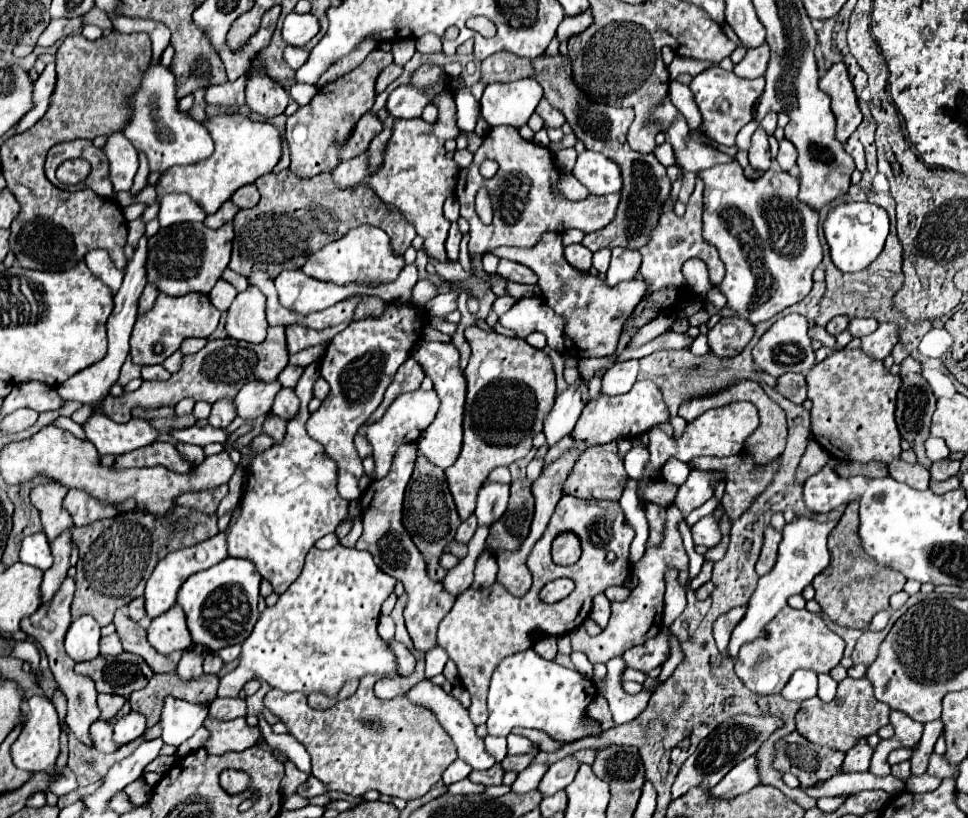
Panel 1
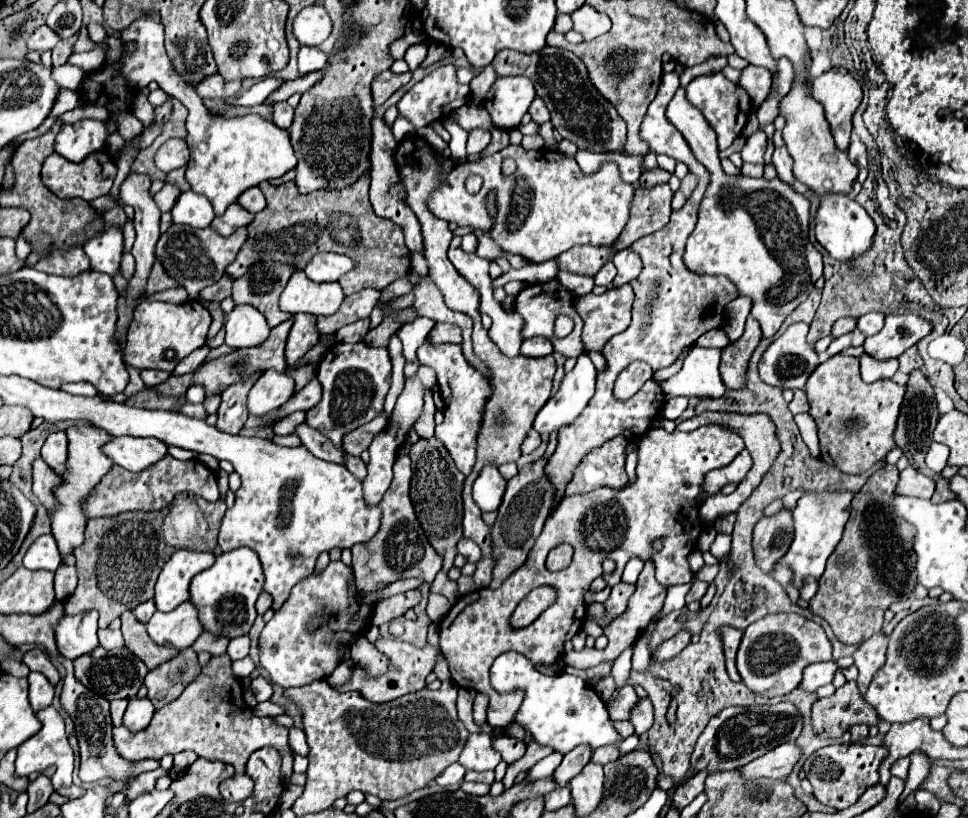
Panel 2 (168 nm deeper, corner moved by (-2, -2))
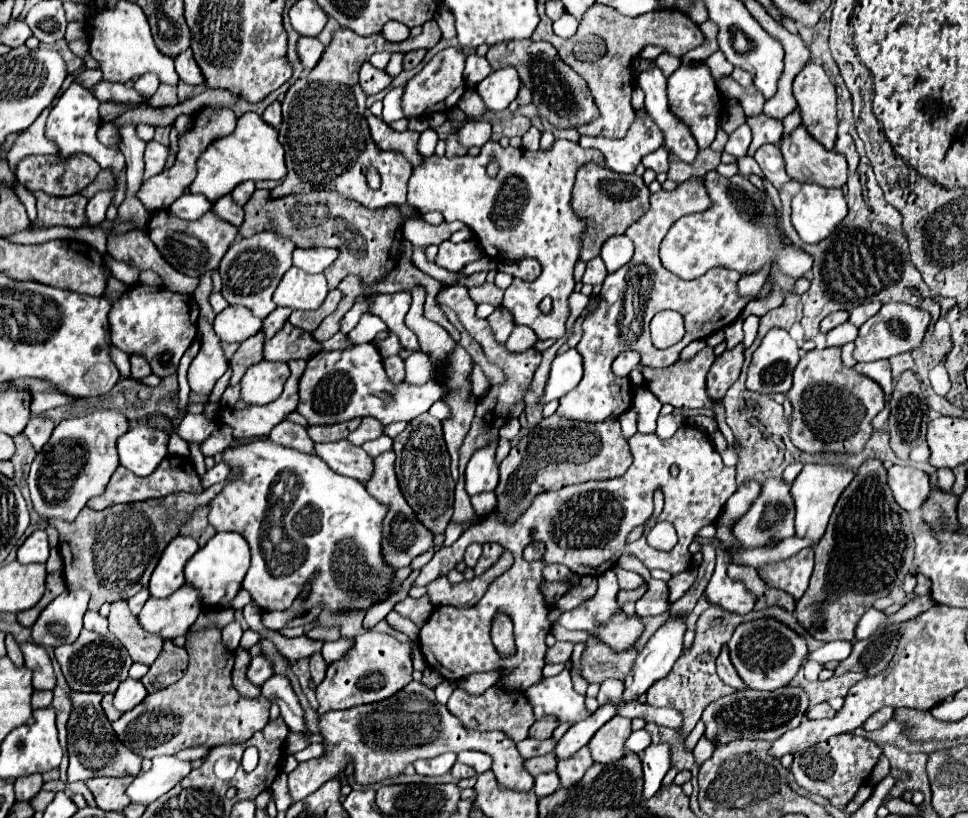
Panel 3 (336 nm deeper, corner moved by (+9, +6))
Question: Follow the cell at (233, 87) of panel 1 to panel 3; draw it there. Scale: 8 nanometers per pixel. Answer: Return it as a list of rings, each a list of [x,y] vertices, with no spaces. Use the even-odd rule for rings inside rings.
[[[189,48],[175,56],[175,72],[179,74],[179,80],[183,80],[187,84],[193,84],[193,86],[203,84],[203,74],[201,74],[197,62],[193,60],[193,54]]]

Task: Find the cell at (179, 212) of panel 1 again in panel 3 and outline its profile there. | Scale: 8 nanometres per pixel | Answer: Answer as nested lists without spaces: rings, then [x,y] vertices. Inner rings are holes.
[[[185,192],[179,200],[173,202],[173,206],[171,206],[169,210],[171,210],[175,216],[183,218],[183,220],[199,220],[209,208],[211,208],[211,202],[205,200],[205,196]]]

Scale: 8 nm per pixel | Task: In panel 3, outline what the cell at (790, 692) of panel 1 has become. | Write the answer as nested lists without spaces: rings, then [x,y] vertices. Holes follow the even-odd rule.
[[[835,640],[835,642],[827,642],[823,644],[819,650],[811,652],[809,654],[809,660],[815,660],[815,662],[829,662],[829,660],[845,660],[853,650],[853,644],[847,642],[847,640]]]

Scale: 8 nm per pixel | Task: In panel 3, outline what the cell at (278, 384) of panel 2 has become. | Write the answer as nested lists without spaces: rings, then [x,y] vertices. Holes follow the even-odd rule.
[[[259,362],[243,376],[241,398],[247,404],[269,404],[281,396],[287,378],[289,366],[285,362]]]

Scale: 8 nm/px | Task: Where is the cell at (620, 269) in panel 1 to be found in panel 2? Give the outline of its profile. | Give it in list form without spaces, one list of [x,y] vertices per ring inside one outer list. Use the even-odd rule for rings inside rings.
[[[624,248],[620,252],[616,252],[616,256],[612,258],[614,266],[618,268],[618,274],[614,278],[614,286],[622,286],[628,284],[632,278],[636,278],[642,270],[642,260],[638,254],[634,254],[630,248]]]

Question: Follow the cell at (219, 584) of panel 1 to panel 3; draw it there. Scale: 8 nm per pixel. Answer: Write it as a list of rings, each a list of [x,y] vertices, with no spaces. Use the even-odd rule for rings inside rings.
[[[217,532],[193,558],[185,564],[185,580],[201,592],[207,606],[229,604],[241,590],[241,582],[249,570],[249,544],[239,532]]]

